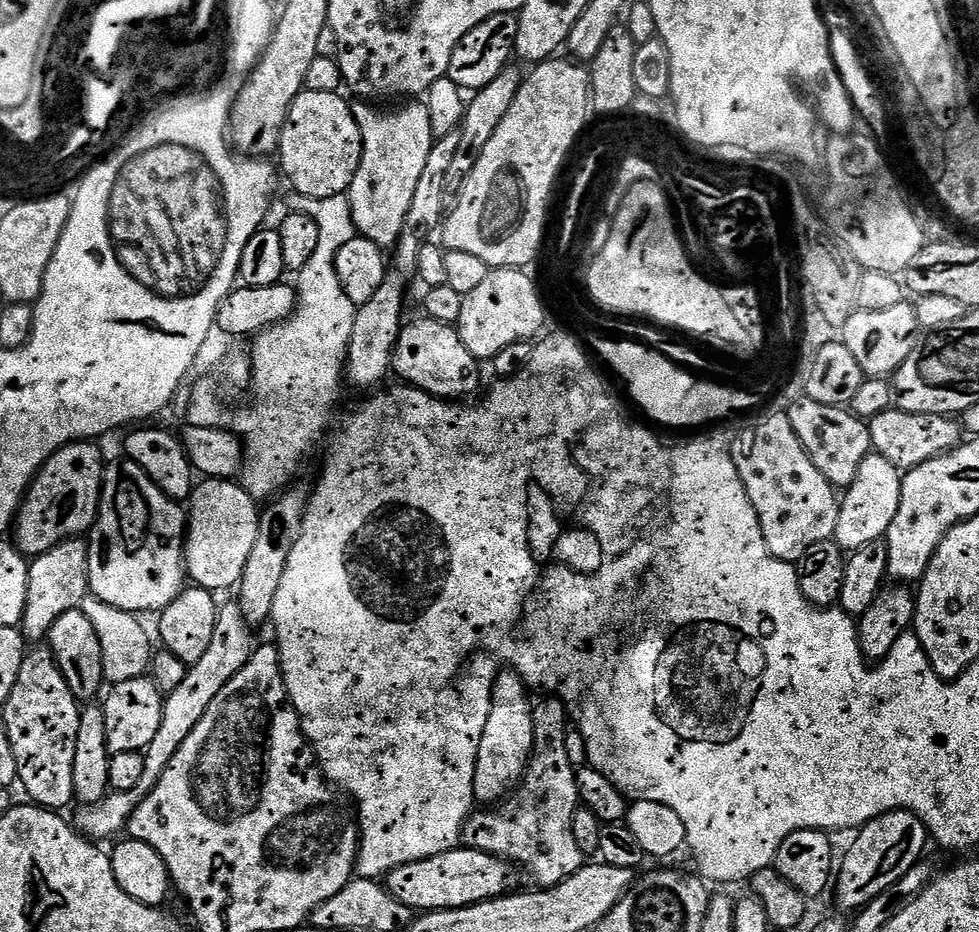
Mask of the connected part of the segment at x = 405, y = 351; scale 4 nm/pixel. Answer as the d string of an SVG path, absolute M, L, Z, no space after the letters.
M421 318L401 327L396 353L392 356L392 372L400 375L405 385L420 388L439 400L464 402L481 391L480 368L481 361L466 350L466 342L462 342L459 331L453 325Z

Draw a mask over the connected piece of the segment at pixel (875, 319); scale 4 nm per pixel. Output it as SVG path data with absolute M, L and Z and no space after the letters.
M905 302L890 310L857 310L842 326L842 342L858 358L865 377L891 377L917 351L916 339L922 335L922 329L915 303Z

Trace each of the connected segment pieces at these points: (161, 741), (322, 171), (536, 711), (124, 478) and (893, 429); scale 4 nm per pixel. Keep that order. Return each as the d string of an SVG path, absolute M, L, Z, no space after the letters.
M221 603L219 605L214 622L214 638L210 638L210 646L207 648L206 654L202 654L202 658L198 658L198 662L189 667L186 678L182 678L182 683L178 685L178 690L165 695L162 726L158 726L158 734L154 734L150 746L143 751L142 782L138 782L138 786L134 786L134 790L129 792L109 794L102 802L91 806L77 807L74 827L81 836L87 836L93 842L104 842L100 840L108 840L111 836L116 835L119 837L127 829L128 820L142 802L142 798L146 798L146 794L150 794L150 790L154 790L154 786L158 786L166 766L170 766L174 754L178 754L178 746L182 746L182 742L186 742L186 738L190 738L190 730L194 730L194 726L198 726L198 722L202 722L202 714L206 714L206 706L210 706L210 702L214 702L214 698L218 698L222 686L226 686L226 682L230 682L230 678L234 678L234 674L238 674L238 670L242 670L242 666L246 666L246 662L254 651L252 632L254 632L253 625L244 621L239 603Z
M302 90L294 98L288 111L284 128L280 131L280 147L278 149L278 168L281 173L288 175L288 180L293 184L295 195L309 196L315 200L342 196L354 182L354 174L358 174L360 159L364 153L362 134L358 122L352 113L352 104L343 100L340 92L330 94L314 94Z
M544 698L541 704L537 703L532 710L532 759L524 770L524 779L503 802L487 810L473 811L464 826L462 840L467 847L501 856L519 866L525 873L528 871L540 886L558 885L586 864L584 852L578 850L578 842L574 842L574 814L581 803L576 781L578 770L570 762L566 751L566 734L569 731L570 713L561 700Z
M119 458L104 469L100 512L86 536L91 595L133 614L164 611L186 587L186 512L133 460Z
M898 406L867 421L867 426L875 455L886 457L901 470L922 466L922 462L930 462L934 457L957 448L962 443L962 424L959 419L938 414L903 412Z

